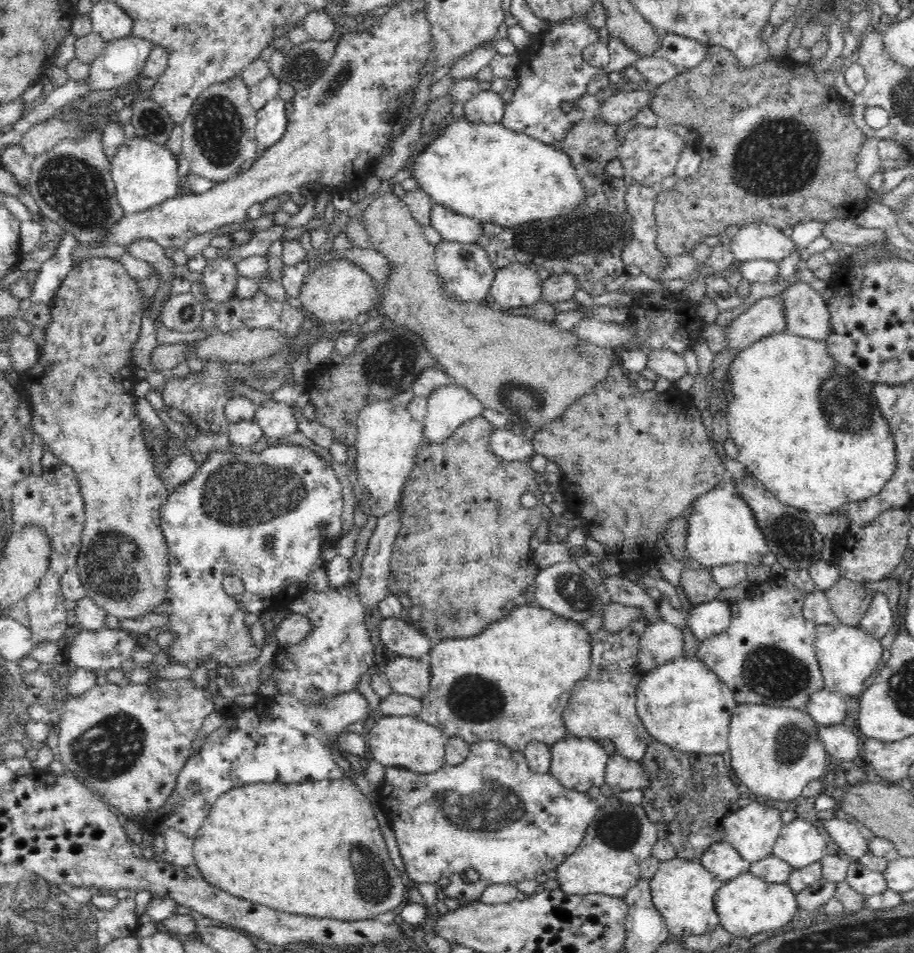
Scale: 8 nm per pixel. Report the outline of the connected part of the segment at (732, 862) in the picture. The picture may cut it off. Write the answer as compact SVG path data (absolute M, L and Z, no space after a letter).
M724 840L709 846L703 852L701 861L706 869L722 879L723 883L748 873L751 868L751 862L742 858L738 850Z

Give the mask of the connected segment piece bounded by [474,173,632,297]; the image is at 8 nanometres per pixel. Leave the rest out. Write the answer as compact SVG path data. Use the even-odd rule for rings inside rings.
M608 173L600 174L600 176L590 176L589 174L582 174L583 184L585 184L585 188L587 189L589 195L589 202L584 204L582 208L578 208L576 212L580 212L580 214L576 214L576 212L572 212L574 214L574 218L566 218L566 222L560 222L562 218L559 218L559 222L554 222L554 226L520 226L522 230L510 230L509 228L503 228L503 226L498 226L497 224L492 224L491 222L486 222L482 224L482 232L481 235L475 240L475 244L480 246L485 250L487 257L490 259L492 268L496 271L503 266L506 266L511 262L522 262L528 265L531 269L535 269L536 267L546 268L552 274L562 274L568 273L575 276L575 280L577 280L578 289L585 290L590 296L598 296L606 291L612 292L612 290L622 290L622 286L628 280L628 272L632 272L632 268L628 268L628 265L621 266L620 261L620 252L623 249L623 246L629 241L631 234L631 217L628 212L627 206L625 205L625 196L626 196L626 188L625 184L622 181L622 178L616 178L615 176L611 176ZM622 267L626 267L626 272L622 274Z

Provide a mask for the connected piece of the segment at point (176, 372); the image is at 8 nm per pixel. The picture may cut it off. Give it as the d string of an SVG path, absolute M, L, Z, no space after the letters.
M187 360L178 364L173 369L167 371L169 378L166 384L160 388L160 394L164 404L169 408L176 408L183 414L188 416L199 431L212 430L214 432L227 432L229 428L228 419L225 417L225 404L230 397L230 387L226 385L228 380L233 380L227 376L225 370L220 364L212 364L204 362L204 374L202 376L194 376L188 367Z

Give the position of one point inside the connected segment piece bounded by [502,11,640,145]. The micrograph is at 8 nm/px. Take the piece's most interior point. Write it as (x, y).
(555, 76)

